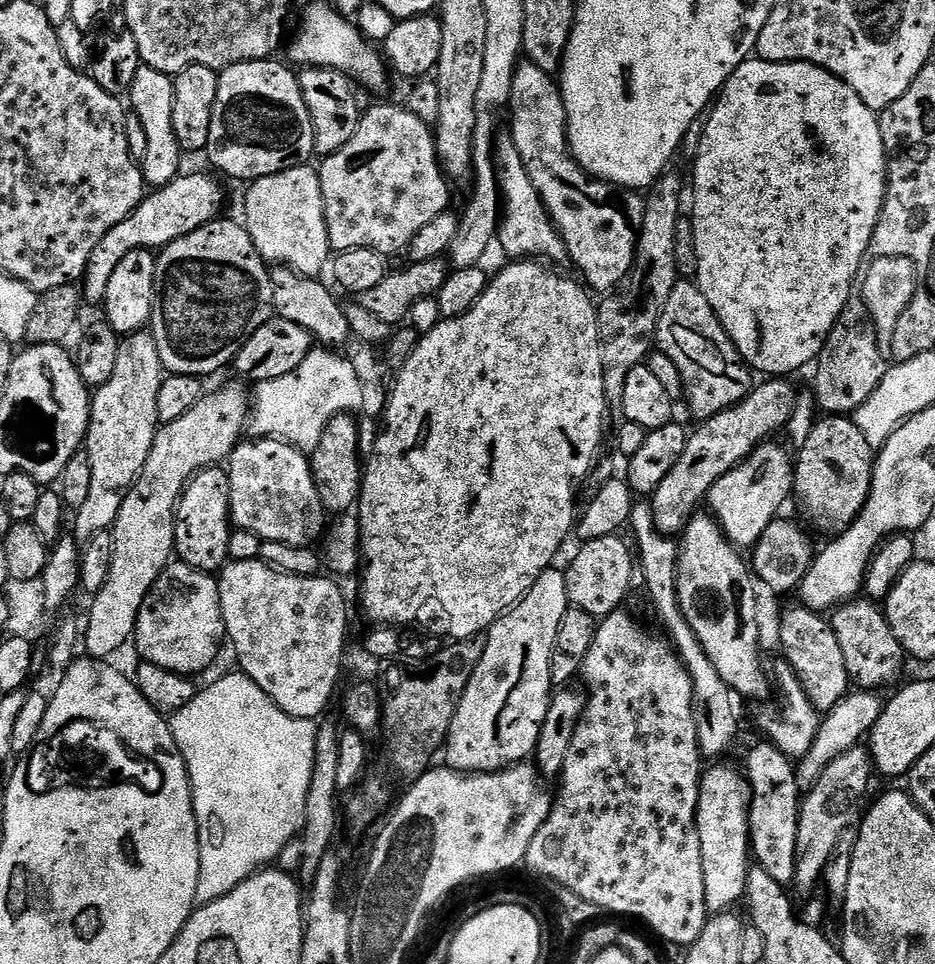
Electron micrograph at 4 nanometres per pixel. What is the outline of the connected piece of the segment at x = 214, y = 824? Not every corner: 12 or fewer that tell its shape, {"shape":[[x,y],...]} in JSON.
{"shape":[[243,672],[170,717],[196,904],[297,839],[316,720]]}

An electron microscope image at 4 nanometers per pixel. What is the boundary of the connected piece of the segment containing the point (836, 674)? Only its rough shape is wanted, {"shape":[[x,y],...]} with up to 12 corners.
{"shape":[[811,608],[780,616],[781,653],[816,711],[850,692],[842,646]]}

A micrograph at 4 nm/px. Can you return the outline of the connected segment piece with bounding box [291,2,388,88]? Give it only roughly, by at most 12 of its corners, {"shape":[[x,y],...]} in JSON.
{"shape":[[308,4],[291,63],[387,82],[381,53],[331,4]]}

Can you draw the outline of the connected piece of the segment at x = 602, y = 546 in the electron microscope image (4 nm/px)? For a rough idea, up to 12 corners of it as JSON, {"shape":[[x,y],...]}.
{"shape":[[615,535],[585,541],[564,572],[597,620],[623,605],[636,566]]}

